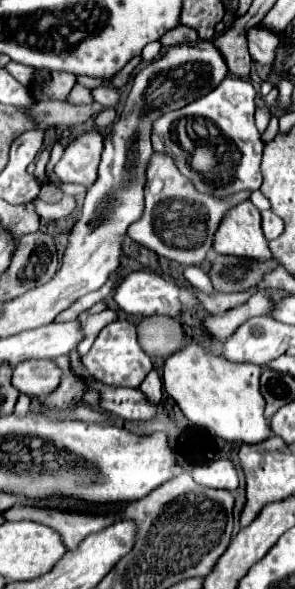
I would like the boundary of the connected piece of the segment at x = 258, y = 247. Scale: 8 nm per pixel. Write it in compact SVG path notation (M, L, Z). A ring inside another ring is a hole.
M251 200L227 210L215 232L213 248L219 254L235 254L255 260L271 258L271 250L261 232L259 210Z

